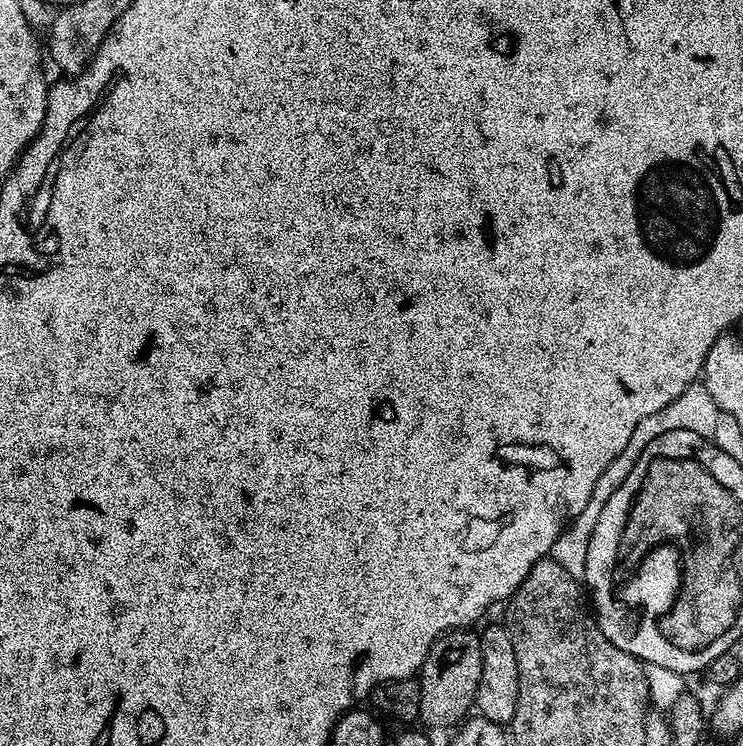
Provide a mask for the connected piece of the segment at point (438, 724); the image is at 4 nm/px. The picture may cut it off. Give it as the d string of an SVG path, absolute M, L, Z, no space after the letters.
M457 630L439 636L430 646L418 673L419 723L425 724L425 729L455 729L473 711L478 682L482 682L482 646L479 635L472 630Z

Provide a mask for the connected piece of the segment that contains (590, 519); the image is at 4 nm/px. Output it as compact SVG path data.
M697 382L691 384L686 390L682 390L682 394L678 394L678 398L670 402L670 406L658 410L658 414L646 414L646 418L642 418L638 426L634 426L634 434L630 434L630 442L626 442L623 453L618 454L618 458L614 458L614 462L606 466L606 470L602 470L602 478L598 478L598 483L594 486L594 494L590 494L590 502L586 502L582 514L575 516L554 542L550 559L558 562L558 566L562 566L566 574L577 578L583 577L586 570L586 550L590 550L590 538L598 522L598 514L602 514L602 506L610 502L614 490L618 490L618 486L626 482L626 474L634 470L634 462L638 462L642 450L646 450L646 446L650 446L650 442L658 438L658 434L666 434L670 430L694 430L694 434L711 438L720 413L721 410L714 402L714 398L710 398L710 390L706 390L703 382Z

